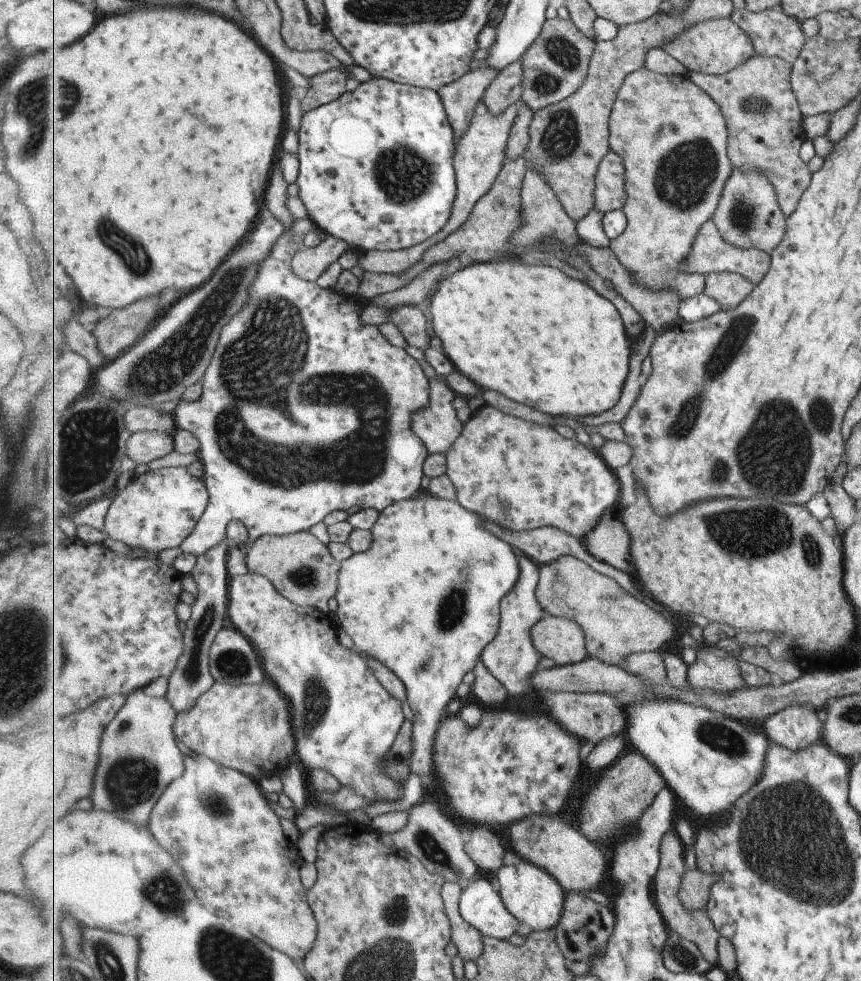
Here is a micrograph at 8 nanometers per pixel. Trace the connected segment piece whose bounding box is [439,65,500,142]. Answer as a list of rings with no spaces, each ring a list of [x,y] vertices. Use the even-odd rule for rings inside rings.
[[[485,65],[439,91],[457,142],[468,131],[479,101],[499,75],[499,69]]]

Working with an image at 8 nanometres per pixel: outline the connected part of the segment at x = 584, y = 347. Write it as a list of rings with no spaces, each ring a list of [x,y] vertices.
[[[509,259],[492,263],[473,263],[441,280],[436,288],[437,290],[435,290],[429,304],[431,332],[440,338],[443,351],[457,366],[457,370],[466,374],[473,382],[478,383],[482,390],[496,390],[511,400],[533,406],[536,410],[546,412],[551,417],[593,416],[593,414],[601,414],[611,410],[619,402],[630,375],[633,340],[628,335],[626,324],[619,309],[591,285],[569,276],[566,271],[554,266],[530,265],[523,260]]]

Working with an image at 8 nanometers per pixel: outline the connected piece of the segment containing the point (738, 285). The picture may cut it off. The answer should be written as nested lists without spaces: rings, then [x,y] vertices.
[[[721,271],[706,275],[704,292],[720,302],[723,311],[733,311],[755,287],[756,284],[742,274]]]

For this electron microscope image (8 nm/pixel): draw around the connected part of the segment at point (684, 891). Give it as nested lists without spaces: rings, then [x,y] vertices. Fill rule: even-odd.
[[[698,866],[687,870],[682,877],[678,895],[688,911],[705,911],[710,901],[710,892],[715,876],[704,873]]]

